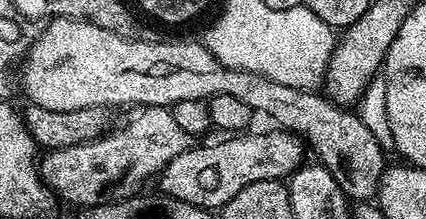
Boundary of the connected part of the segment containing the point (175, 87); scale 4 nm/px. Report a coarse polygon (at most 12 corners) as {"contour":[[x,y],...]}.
{"contour":[[50,19],[29,104],[169,108],[231,94],[298,134],[353,202],[386,149],[317,90],[228,68],[197,40]]}

